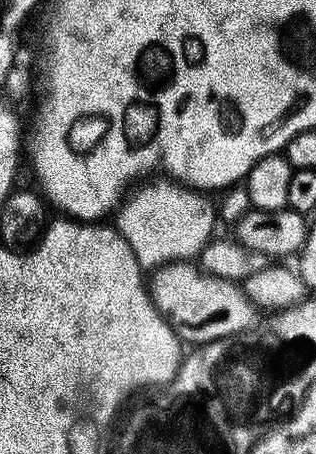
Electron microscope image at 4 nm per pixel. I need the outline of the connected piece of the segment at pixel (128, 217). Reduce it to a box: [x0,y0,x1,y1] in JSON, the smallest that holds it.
[116,178,216,270]

